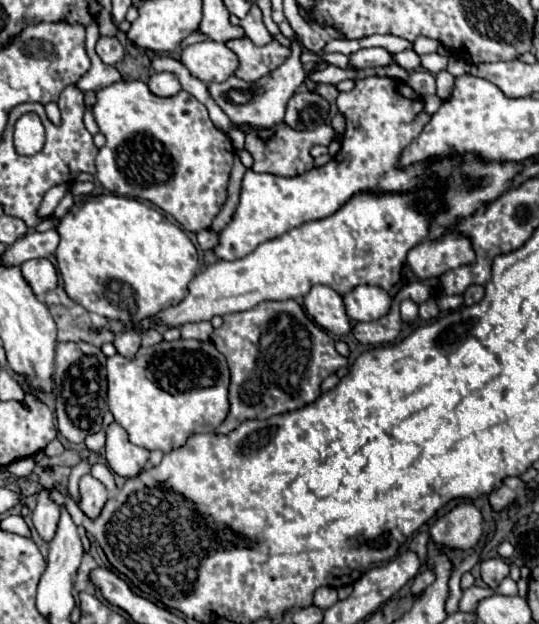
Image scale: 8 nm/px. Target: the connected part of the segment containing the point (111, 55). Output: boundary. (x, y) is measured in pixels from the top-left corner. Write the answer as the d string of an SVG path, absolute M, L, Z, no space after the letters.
M101 36L97 40L95 52L101 56L101 60L105 64L111 64L111 66L117 64L123 58L123 46L115 36Z

